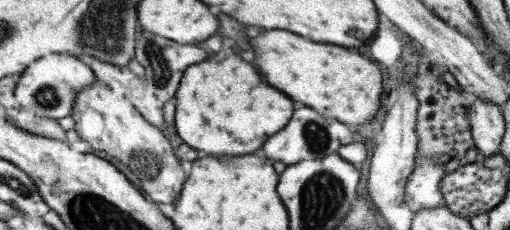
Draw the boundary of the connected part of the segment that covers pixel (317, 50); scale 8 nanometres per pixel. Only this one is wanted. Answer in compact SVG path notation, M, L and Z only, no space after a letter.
M273 30L249 40L255 50L255 64L263 80L289 98L299 100L297 105L313 108L321 116L344 125L370 123L385 102L384 81L379 64L357 52L335 44L317 44L295 36L293 32Z

